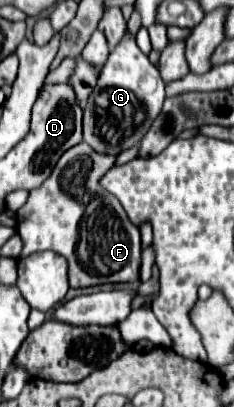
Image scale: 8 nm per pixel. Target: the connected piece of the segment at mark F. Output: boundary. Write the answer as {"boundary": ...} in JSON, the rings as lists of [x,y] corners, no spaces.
{"boundary":[[[86,142],[62,154],[50,178],[46,178],[38,190],[30,190],[26,204],[16,212],[16,230],[24,240],[20,258],[40,250],[62,254],[70,266],[70,288],[140,280],[140,230],[130,222],[118,198],[100,186],[102,174],[106,174],[114,162],[116,156],[98,154],[90,150]]]}

